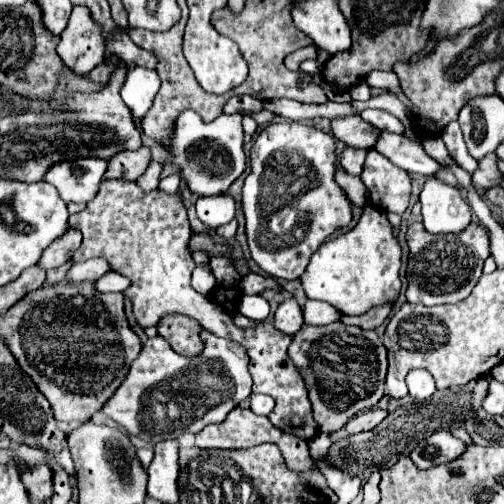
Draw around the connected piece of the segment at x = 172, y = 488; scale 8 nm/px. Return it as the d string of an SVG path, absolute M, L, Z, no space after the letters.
M165 440L155 446L155 456L147 468L149 482L147 494L159 502L177 502L177 478L179 478L179 442Z

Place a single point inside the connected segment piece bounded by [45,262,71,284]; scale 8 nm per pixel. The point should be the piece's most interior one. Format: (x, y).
(55, 276)

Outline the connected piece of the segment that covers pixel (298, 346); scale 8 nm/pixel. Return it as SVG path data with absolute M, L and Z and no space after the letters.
M343 322L327 326L303 324L293 336L289 358L305 378L313 416L321 432L331 434L333 430L343 428L349 418L373 408L383 398L387 350L373 330L347 326Z

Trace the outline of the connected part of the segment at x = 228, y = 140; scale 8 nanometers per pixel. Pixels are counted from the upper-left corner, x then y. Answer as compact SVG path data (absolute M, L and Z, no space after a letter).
M183 112L177 118L171 152L175 156L175 164L179 166L179 174L187 180L187 186L197 196L213 196L227 192L231 182L241 176L245 170L245 152L243 152L243 116L221 114L213 122L203 122L195 112Z

